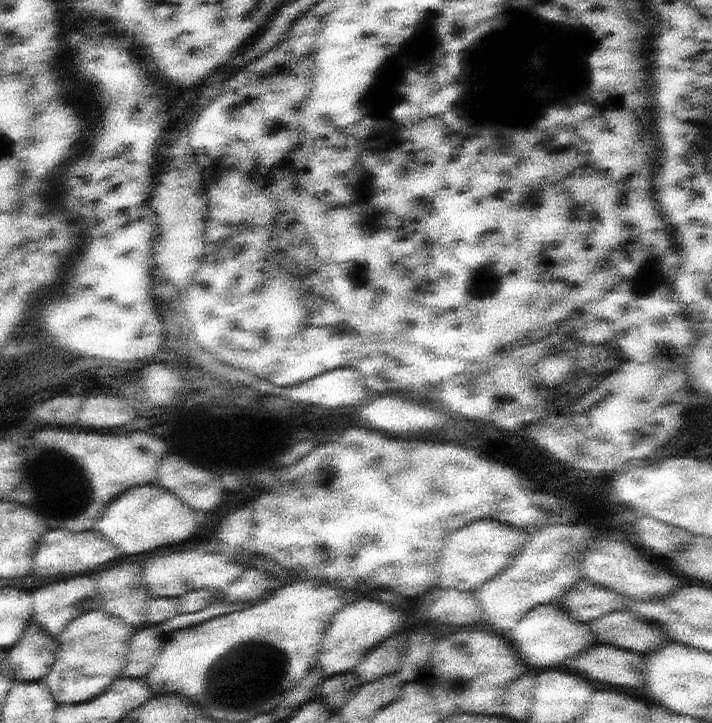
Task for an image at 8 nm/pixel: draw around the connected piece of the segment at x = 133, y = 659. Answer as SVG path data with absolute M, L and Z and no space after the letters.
M149 625L136 631L131 640L131 654L124 668L126 678L146 679L159 660L164 646L168 642L166 634L160 625Z

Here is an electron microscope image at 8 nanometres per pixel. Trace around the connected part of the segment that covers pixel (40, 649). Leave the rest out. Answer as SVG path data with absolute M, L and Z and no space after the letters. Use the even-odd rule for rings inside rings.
M32 624L22 642L10 650L9 663L13 678L22 682L38 682L46 678L56 660L58 648L56 638Z

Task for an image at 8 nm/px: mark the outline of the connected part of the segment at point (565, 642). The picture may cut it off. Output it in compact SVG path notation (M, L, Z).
M548 603L533 607L518 623L510 635L517 653L532 669L560 669L578 652L586 651L596 644L588 623L577 621L568 616L565 608L558 603Z

